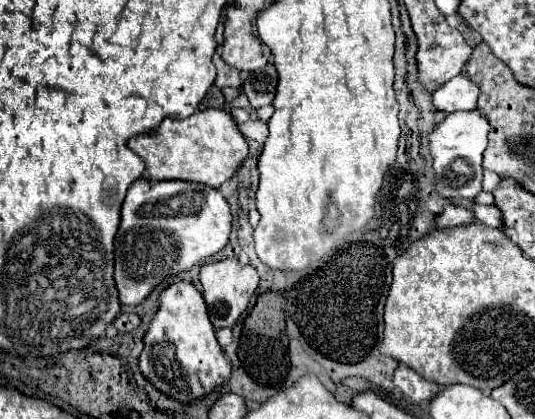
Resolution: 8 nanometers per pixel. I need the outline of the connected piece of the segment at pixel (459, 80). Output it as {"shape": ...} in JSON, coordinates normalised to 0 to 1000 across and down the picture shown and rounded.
{"shape":[[[862,174],[839,189],[828,208],[809,222],[809,251],[817,265],[858,265],[858,260],[888,260],[892,255],[895,212],[877,193],[873,174]]]}

